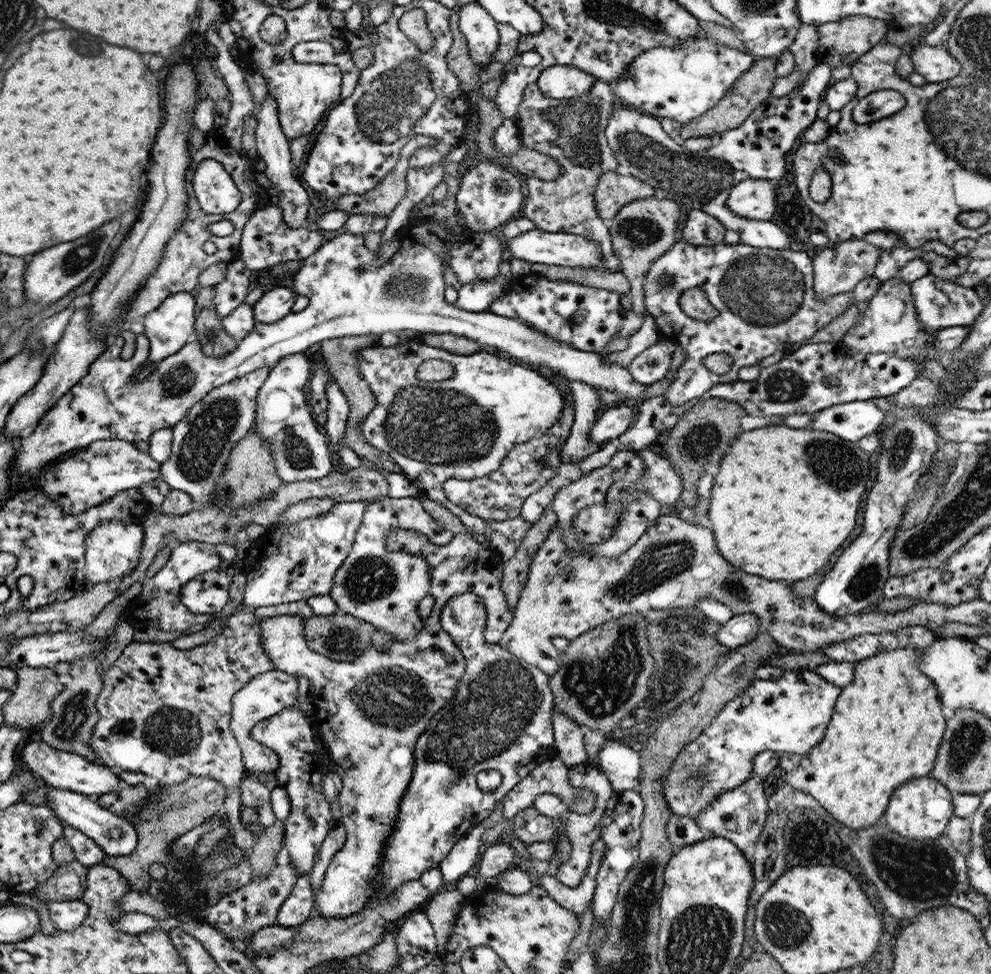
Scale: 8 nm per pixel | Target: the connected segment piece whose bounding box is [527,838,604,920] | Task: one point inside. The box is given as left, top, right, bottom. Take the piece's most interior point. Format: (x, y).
(576, 900)

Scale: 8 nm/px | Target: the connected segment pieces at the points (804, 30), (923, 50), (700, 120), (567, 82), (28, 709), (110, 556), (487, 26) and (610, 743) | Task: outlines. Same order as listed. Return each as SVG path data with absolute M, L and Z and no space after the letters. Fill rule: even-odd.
M801 23L798 34L788 50L794 53L795 66L800 69L800 79L794 88L799 89L805 80L805 76L809 73L809 70L812 70L817 63L815 58L815 53L818 51L817 28Z
M920 44L909 55L914 72L921 74L926 82L939 83L963 74L960 63L944 46Z
M778 57L754 59L752 66L735 82L730 92L716 106L713 106L708 112L683 125L679 141L684 141L688 137L696 138L706 135L720 135L727 130L738 128L748 118L748 115L754 108L762 104L768 96L771 96L772 87L778 77L775 71Z
M556 64L545 68L535 83L548 99L572 100L588 94L597 80L574 66Z
M51 666L19 667L12 696L3 706L5 724L22 727L34 726L48 720L51 702L63 691L58 674Z
M104 521L95 526L85 538L86 582L97 585L130 575L142 560L145 531L141 525Z
M468 3L457 6L459 29L467 40L468 60L484 69L499 45L497 22L480 4Z
M608 738L596 754L597 766L612 784L612 794L637 791L641 783L641 754L622 741Z

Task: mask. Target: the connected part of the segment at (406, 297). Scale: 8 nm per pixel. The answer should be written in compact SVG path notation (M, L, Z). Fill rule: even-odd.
M414 218L398 230L392 240L382 241L376 252L372 252L365 245L365 238L362 235L348 232L337 235L330 241L324 242L316 252L305 258L299 271L292 278L290 283L292 288L297 290L298 294L305 295L310 299L308 307L304 308L302 312L288 314L276 323L255 323L253 331L238 342L236 348L226 356L208 356L203 352L204 346L193 339L175 355L156 363L156 365L151 365L149 363L150 341L149 337L143 333L137 335L134 356L130 360L123 360L120 357L120 352L124 339L120 336L91 365L92 372L76 383L50 411L46 412L39 420L38 426L20 439L22 445L19 446L18 459L15 460L15 466L11 470L12 480L19 482L22 476L37 478L38 472L43 471L49 464L56 463L74 451L80 451L97 441L122 440L128 443L149 441L156 432L163 430L163 428L172 429L199 400L202 400L215 388L241 379L257 369L275 367L279 360L286 355L304 353L307 348L318 344L318 342L346 336L381 336L385 332L398 335L400 331L405 330L411 330L417 335L417 338L426 333L451 333L474 340L480 345L484 345L486 349L502 350L518 361L535 363L545 373L549 369L558 371L569 382L582 382L590 385L593 390L594 388L605 388L605 390L617 392L623 398L640 398L645 394L647 384L633 380L627 368L604 364L602 354L576 350L567 343L550 340L522 321L518 322L518 319L493 315L489 312L483 314L466 312L466 310L460 310L457 306L448 304L444 296L444 286L446 286L444 258L448 258L448 252L451 252L450 246L452 245L453 250L458 237L459 235L452 234L447 224L442 221L430 222L428 219L420 220L420 218ZM143 368L148 369L145 379L135 378Z

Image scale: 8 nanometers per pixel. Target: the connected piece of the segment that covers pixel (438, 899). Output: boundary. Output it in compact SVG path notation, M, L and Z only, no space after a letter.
M439 890L426 907L425 916L435 932L438 948L446 946L448 937L461 911L464 896L460 891Z

